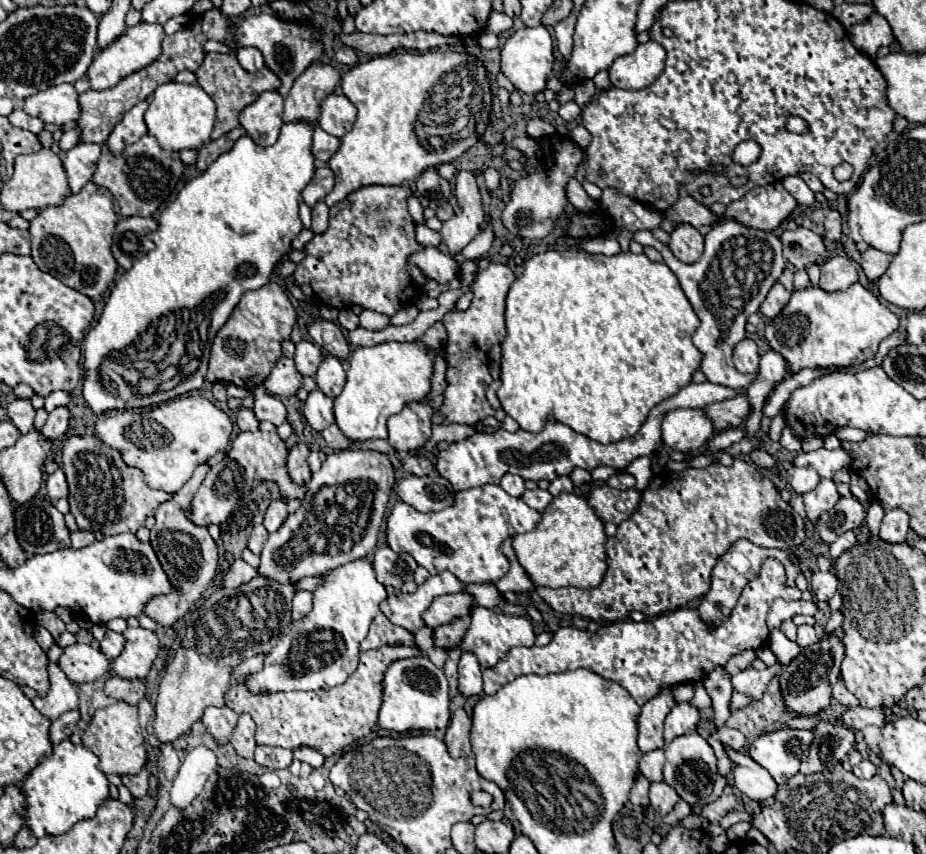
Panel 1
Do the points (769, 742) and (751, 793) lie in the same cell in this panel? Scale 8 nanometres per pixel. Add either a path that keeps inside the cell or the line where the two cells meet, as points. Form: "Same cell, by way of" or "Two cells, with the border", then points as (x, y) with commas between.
Two cells, with the border (745, 752), (758, 765), (764, 767), (778, 784)

